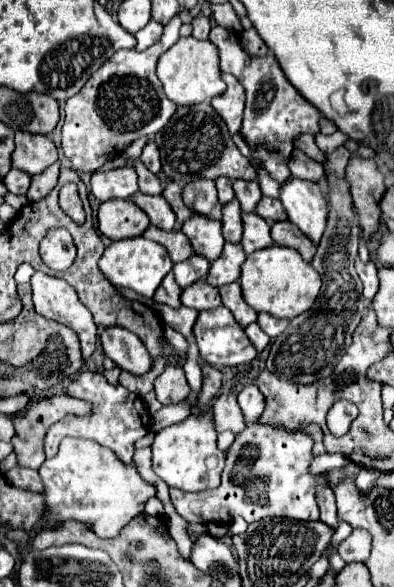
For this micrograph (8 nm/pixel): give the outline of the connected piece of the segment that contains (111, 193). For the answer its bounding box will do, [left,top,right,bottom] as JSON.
[92,164,138,202]

